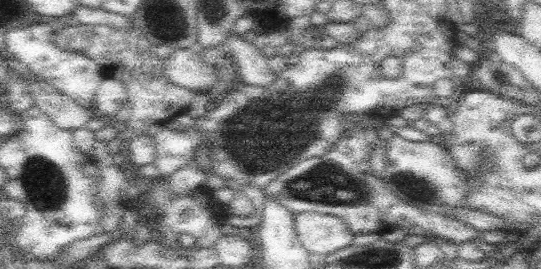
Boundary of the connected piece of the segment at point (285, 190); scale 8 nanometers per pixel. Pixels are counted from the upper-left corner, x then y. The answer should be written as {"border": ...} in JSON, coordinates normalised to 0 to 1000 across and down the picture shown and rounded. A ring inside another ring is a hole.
{"border":[[[662,457],[647,461],[634,483],[634,502],[627,513],[623,539],[606,569],[590,584],[571,587],[569,595],[545,610],[527,643],[516,647],[494,695],[484,703],[492,736],[501,736],[527,766],[542,796],[582,784],[593,796],[612,796],[627,803],[638,818],[643,848],[654,874],[678,870],[684,862],[710,866],[726,859],[734,844],[749,851],[752,870],[778,870],[784,877],[804,870],[815,892],[815,903],[837,900],[843,922],[863,896],[876,896],[887,881],[904,907],[921,911],[928,896],[941,892],[941,877],[930,855],[908,855],[882,870],[872,844],[860,836],[856,825],[841,822],[823,807],[815,788],[784,784],[778,773],[763,766],[752,751],[741,747],[715,688],[706,662],[689,654],[684,587],[686,569],[702,535],[697,483],[689,472],[671,476]]]}

